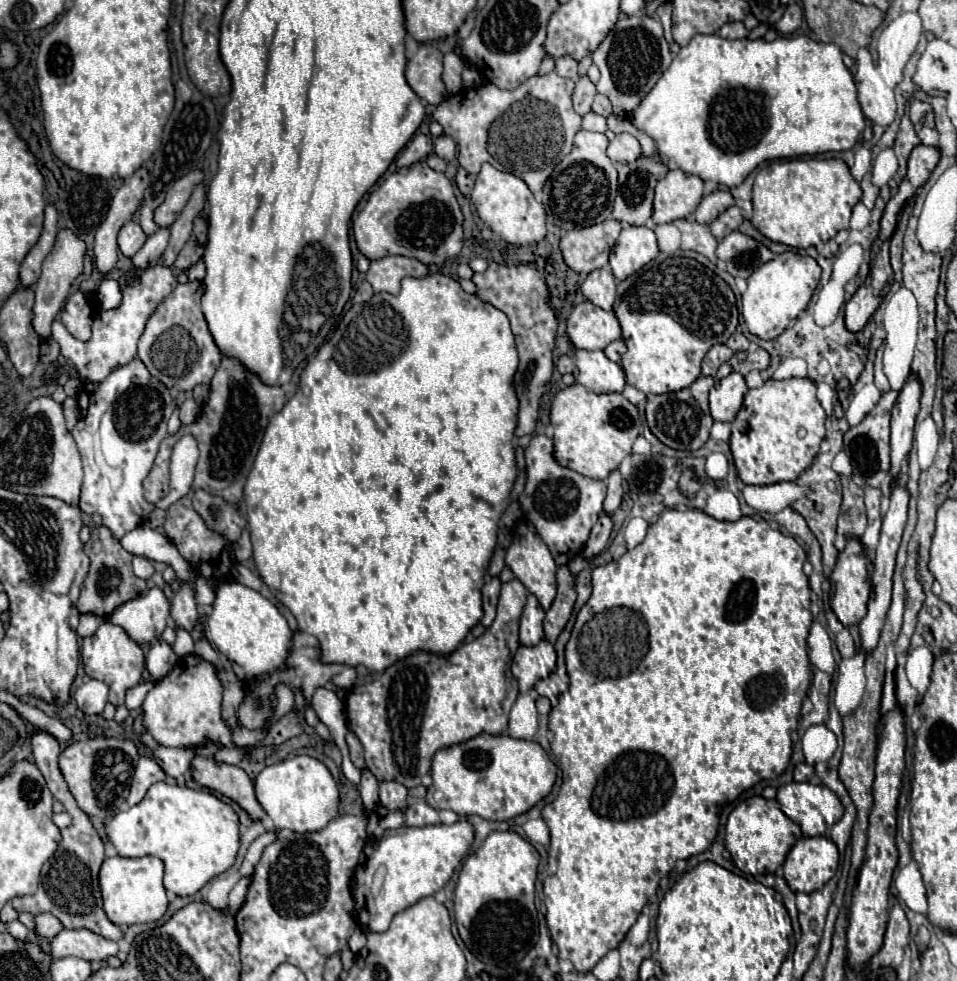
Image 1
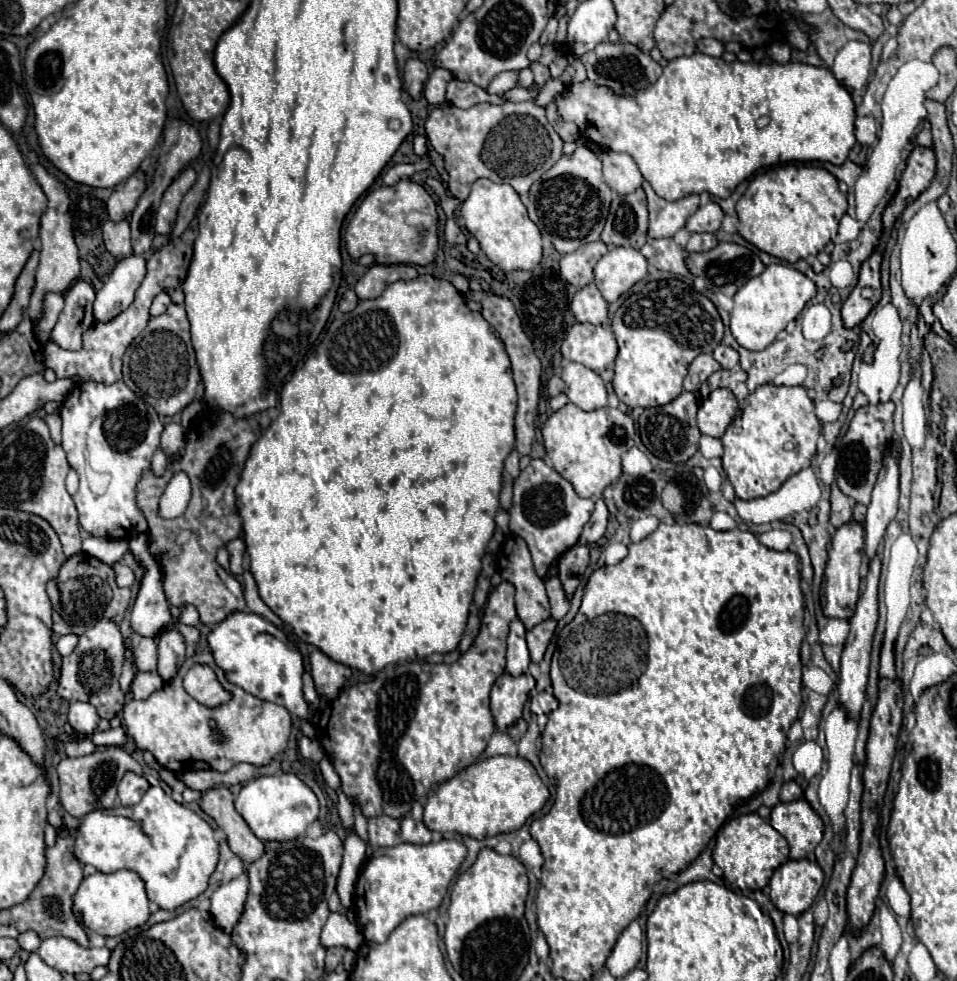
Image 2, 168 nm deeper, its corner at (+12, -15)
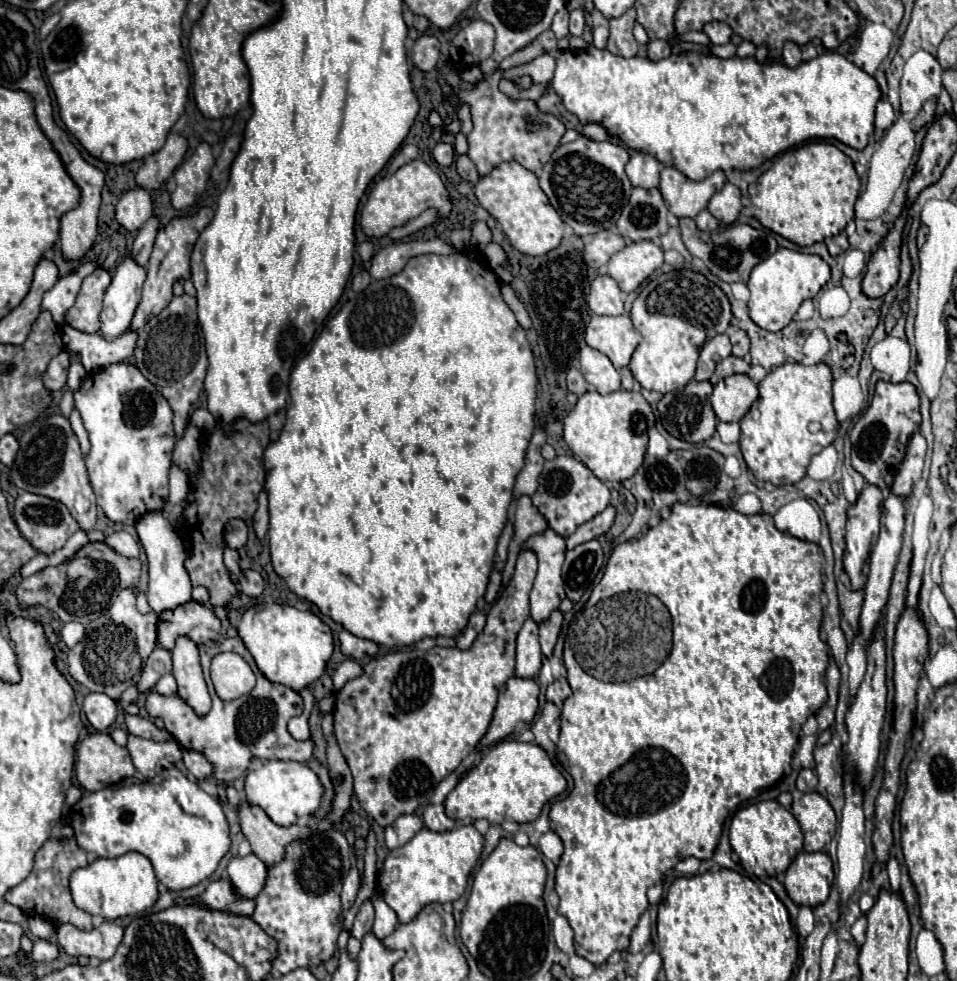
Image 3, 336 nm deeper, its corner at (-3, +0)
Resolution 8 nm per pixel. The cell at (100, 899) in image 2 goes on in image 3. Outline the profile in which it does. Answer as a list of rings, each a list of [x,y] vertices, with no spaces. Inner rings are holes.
[[[126,853],[116,859],[96,859],[88,867],[76,869],[70,877],[74,903],[90,915],[100,915],[108,921],[140,915],[158,899],[158,879],[152,863],[140,853]]]

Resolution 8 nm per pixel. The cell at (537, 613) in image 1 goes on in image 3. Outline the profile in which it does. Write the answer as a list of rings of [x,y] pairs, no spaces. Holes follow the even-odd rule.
[[[528,617],[516,641],[516,675],[536,677],[542,667],[540,659],[542,659],[542,651],[538,643],[538,625]]]

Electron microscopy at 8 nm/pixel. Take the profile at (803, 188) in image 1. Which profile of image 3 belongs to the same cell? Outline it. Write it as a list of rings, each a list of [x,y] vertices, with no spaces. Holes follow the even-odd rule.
[[[812,141],[782,153],[776,163],[750,185],[752,215],[770,231],[806,247],[838,235],[854,219],[854,201],[860,193],[860,179],[854,163],[838,147]]]

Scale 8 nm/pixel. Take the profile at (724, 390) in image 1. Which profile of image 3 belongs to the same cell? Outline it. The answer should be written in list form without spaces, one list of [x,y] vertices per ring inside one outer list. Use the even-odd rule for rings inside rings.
[[[730,375],[714,387],[710,403],[720,421],[740,421],[758,399],[758,387],[748,375]]]

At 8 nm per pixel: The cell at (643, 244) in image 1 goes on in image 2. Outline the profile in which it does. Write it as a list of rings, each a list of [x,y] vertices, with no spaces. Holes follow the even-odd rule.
[[[611,248],[595,266],[595,284],[607,302],[615,302],[647,276],[647,260],[635,248]]]

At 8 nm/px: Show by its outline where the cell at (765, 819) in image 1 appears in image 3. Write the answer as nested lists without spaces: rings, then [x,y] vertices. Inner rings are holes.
[[[760,801],[748,805],[744,809],[738,809],[732,817],[730,845],[740,857],[740,865],[744,867],[744,871],[756,875],[758,879],[782,877],[794,855],[802,851],[802,841],[804,835],[800,831],[798,821],[778,801]]]

